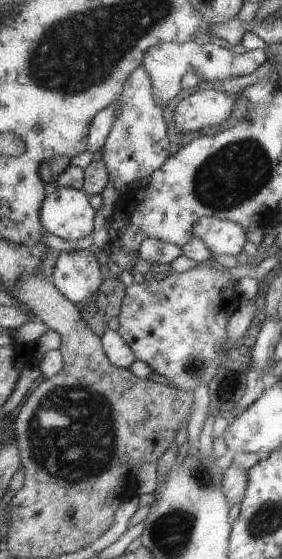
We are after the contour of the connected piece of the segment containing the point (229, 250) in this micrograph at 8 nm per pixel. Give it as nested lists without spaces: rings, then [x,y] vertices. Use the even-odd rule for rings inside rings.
[[[204,216],[194,223],[192,236],[199,238],[214,255],[239,255],[246,244],[246,229],[232,221]]]

